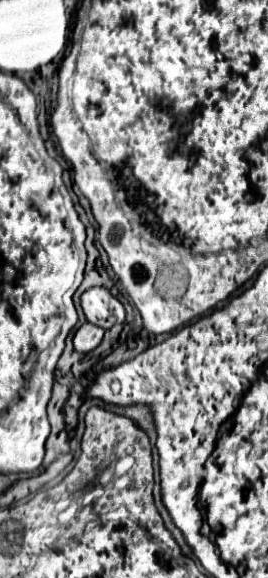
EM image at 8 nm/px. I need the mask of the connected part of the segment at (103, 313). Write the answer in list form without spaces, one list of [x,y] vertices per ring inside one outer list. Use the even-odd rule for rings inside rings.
[[[101,286],[91,288],[81,296],[81,308],[85,312],[85,318],[103,330],[109,330],[125,320],[123,304]]]

